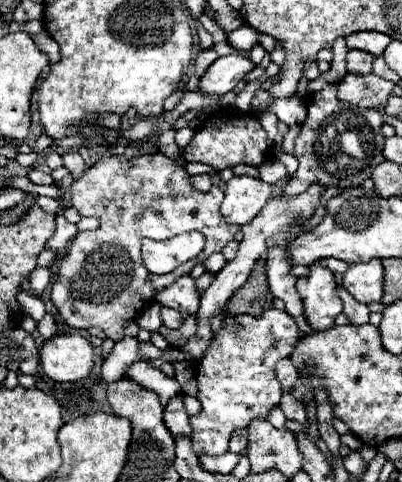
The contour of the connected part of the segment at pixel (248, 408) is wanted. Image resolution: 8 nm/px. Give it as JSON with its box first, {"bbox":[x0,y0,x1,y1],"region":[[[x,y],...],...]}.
{"bbox":[190,308,300,456],"region":[[[270,308],[260,316],[228,314],[220,310],[220,316],[222,328],[214,332],[208,352],[194,366],[198,400],[202,404],[202,412],[190,416],[192,450],[196,456],[222,456],[228,450],[234,430],[248,428],[252,420],[270,414],[282,396],[274,366],[278,360],[290,356],[300,340],[296,322],[284,310]]]}

